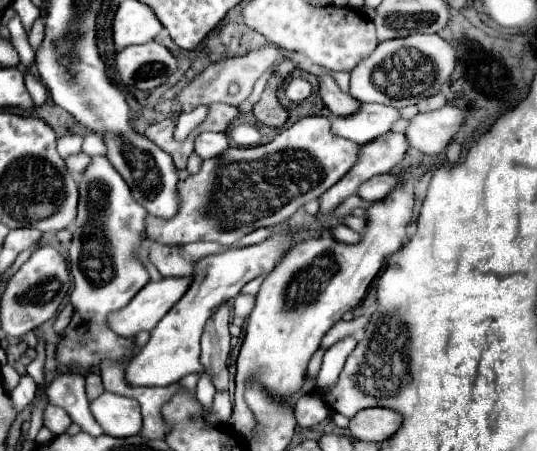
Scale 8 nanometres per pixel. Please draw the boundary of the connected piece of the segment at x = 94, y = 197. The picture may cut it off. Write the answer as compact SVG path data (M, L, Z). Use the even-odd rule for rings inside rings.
M93 157L93 163L83 173L83 179L79 183L79 215L75 219L73 229L73 241L69 247L69 269L73 277L73 291L69 295L73 307L75 307L75 319L69 327L73 331L63 331L59 335L55 357L67 371L95 371L99 369L101 361L123 361L127 357L135 355L135 339L119 337L115 331L109 331L107 317L113 311L119 311L149 283L149 273L133 257L133 249L143 245L143 233L145 233L145 215L147 211L139 207L139 203L133 199L129 185L123 181L123 177L115 171L115 167L105 157Z

